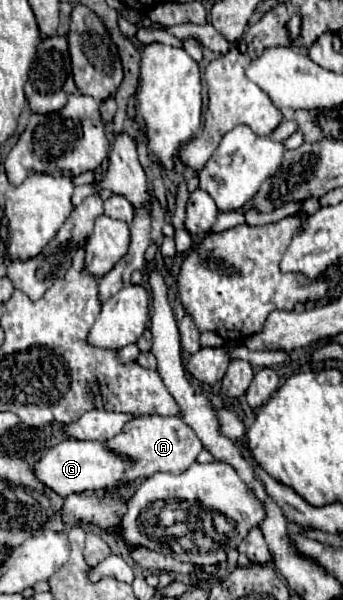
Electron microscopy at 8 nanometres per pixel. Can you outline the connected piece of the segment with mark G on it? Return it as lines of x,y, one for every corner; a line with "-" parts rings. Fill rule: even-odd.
68,437
60,441
56,447
52,447
50,451
46,451
46,455
38,463
34,463
32,469
38,481
42,481
52,491
56,491
60,497
66,497
86,489
114,489
126,465
128,461
124,457
114,455
100,441
80,441

